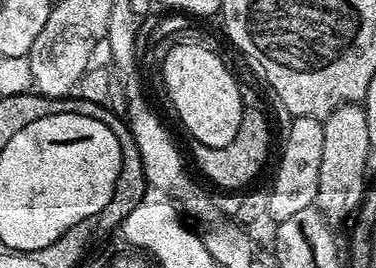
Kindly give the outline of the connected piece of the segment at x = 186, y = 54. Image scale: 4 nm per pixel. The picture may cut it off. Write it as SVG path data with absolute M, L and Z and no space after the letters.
M202 42L178 43L173 45L160 67L170 104L186 127L190 140L204 142L204 146L228 146L240 130L240 118L244 101L238 84L226 64Z

